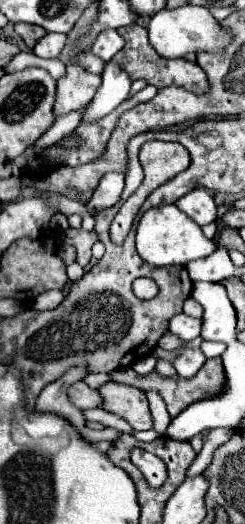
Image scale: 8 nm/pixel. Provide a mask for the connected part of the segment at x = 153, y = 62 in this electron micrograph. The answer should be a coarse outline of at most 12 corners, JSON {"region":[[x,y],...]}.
{"region":[[139,24],[117,30],[125,48],[113,58],[157,88],[209,88],[189,60],[165,60]]}

